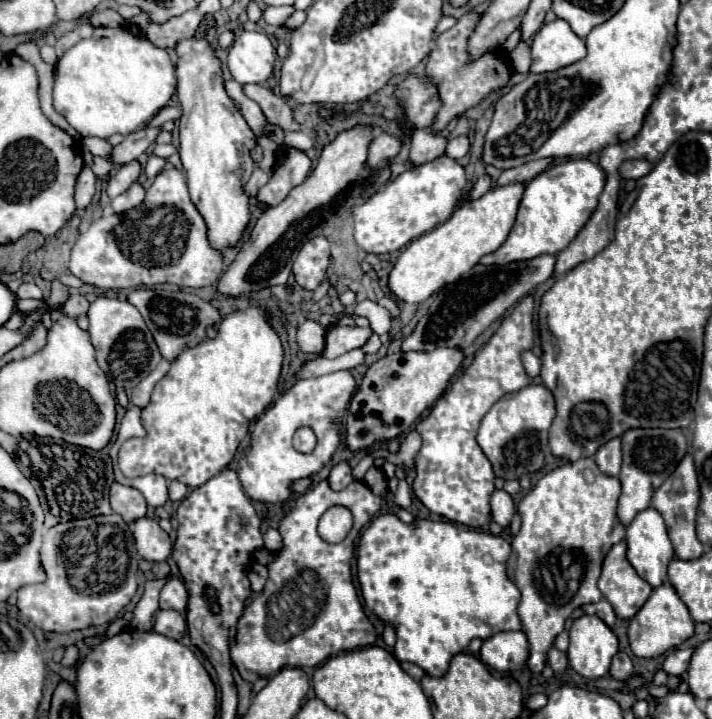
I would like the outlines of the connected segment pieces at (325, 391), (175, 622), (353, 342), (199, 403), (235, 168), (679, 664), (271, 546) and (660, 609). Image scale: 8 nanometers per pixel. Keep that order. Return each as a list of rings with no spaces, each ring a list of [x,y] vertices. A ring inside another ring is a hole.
[[[333,371],[333,373],[321,375],[321,377],[303,379],[303,381],[295,383],[293,389],[287,395],[281,395],[255,421],[255,427],[251,431],[251,445],[239,459],[239,471],[237,473],[239,473],[239,481],[241,481],[243,491],[247,493],[247,497],[257,499],[257,501],[285,501],[291,495],[289,485],[293,481],[319,472],[329,462],[331,455],[335,453],[335,449],[339,447],[339,437],[341,437],[341,431],[343,431],[343,415],[345,415],[345,409],[347,409],[347,405],[351,401],[353,391],[355,391],[355,379],[353,379],[351,371]],[[303,425],[309,425],[317,435],[317,447],[315,447],[315,451],[311,455],[295,451],[295,447],[291,443],[293,433]]]
[[[159,611],[157,617],[155,617],[155,631],[169,637],[169,639],[175,639],[175,641],[181,641],[183,635],[187,633],[187,621],[185,621],[185,615],[179,613],[179,611]]]
[[[331,325],[325,333],[325,349],[323,357],[335,359],[351,349],[363,347],[371,337],[371,327],[357,327],[357,325]]]
[[[249,305],[225,315],[219,321],[217,337],[205,339],[197,347],[187,347],[171,363],[169,373],[155,385],[151,403],[143,409],[141,421],[147,429],[147,437],[125,441],[119,449],[119,469],[125,477],[139,477],[147,473],[159,473],[167,479],[177,479],[189,487],[199,487],[225,469],[239,443],[249,433],[249,423],[257,419],[265,407],[273,401],[279,375],[283,367],[283,343],[277,331],[269,323],[269,315],[263,307]]]
[[[205,37],[181,39],[181,43],[177,43],[175,47],[175,53],[179,57],[177,59],[177,97],[183,111],[179,119],[181,163],[187,171],[187,185],[189,185],[191,199],[197,205],[199,213],[205,217],[211,245],[215,249],[227,249],[241,239],[241,233],[249,221],[249,197],[243,193],[243,183],[249,179],[251,171],[257,167],[249,155],[251,149],[257,145],[257,137],[245,123],[233,99],[227,95],[221,61],[215,57],[215,51],[207,43],[207,39]]]
[[[695,647],[671,651],[663,661],[663,671],[669,673],[669,675],[683,675],[689,667],[689,659],[691,659],[693,651],[695,651]]]
[[[269,527],[269,529],[263,535],[264,539],[264,546],[267,550],[278,553],[281,551],[282,544],[282,537],[278,530]]]
[[[663,583],[661,587],[655,587],[647,603],[641,607],[641,611],[629,621],[629,643],[637,657],[659,657],[683,641],[687,641],[693,635],[693,619],[685,607],[685,603],[679,599],[675,589],[669,583]]]

